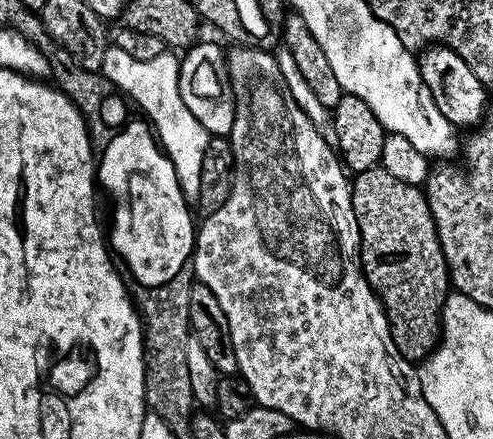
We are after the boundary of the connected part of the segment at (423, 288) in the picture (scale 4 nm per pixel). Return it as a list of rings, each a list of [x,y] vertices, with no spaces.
[[[376,165],[358,172],[351,183],[351,204],[359,230],[359,264],[375,290],[401,357],[418,364],[437,346],[443,302],[449,294],[447,262],[437,237],[426,194]]]

